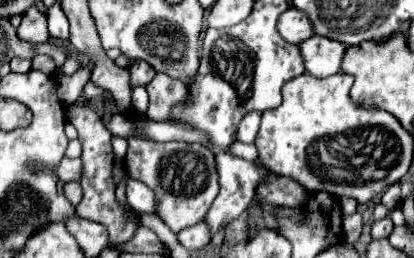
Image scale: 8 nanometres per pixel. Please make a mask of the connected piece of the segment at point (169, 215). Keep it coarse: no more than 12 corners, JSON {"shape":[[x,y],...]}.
{"shape":[[129,138],[127,170],[173,232],[203,220],[219,184],[201,144]]}

